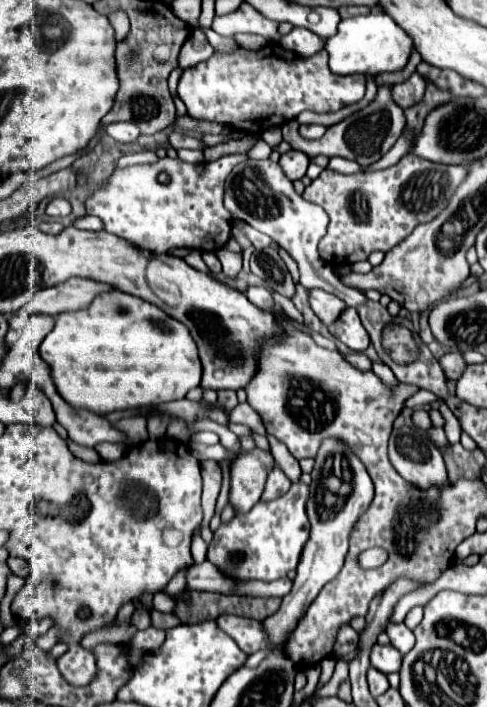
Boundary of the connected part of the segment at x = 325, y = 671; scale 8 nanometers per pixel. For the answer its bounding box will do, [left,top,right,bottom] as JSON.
[317,657,336,689]

